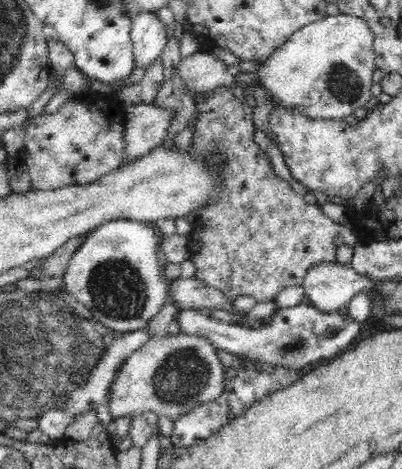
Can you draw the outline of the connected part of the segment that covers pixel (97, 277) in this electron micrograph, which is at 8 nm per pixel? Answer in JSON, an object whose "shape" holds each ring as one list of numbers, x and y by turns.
{"shape":[[125,219,106,222,98,226,98,229,88,232,84,243,70,260,63,274,65,290,92,312,93,321,100,328,112,329,114,333,146,329,148,322,160,314,169,297,169,282,160,271,162,265,158,262,161,242,161,237,151,223]]}

